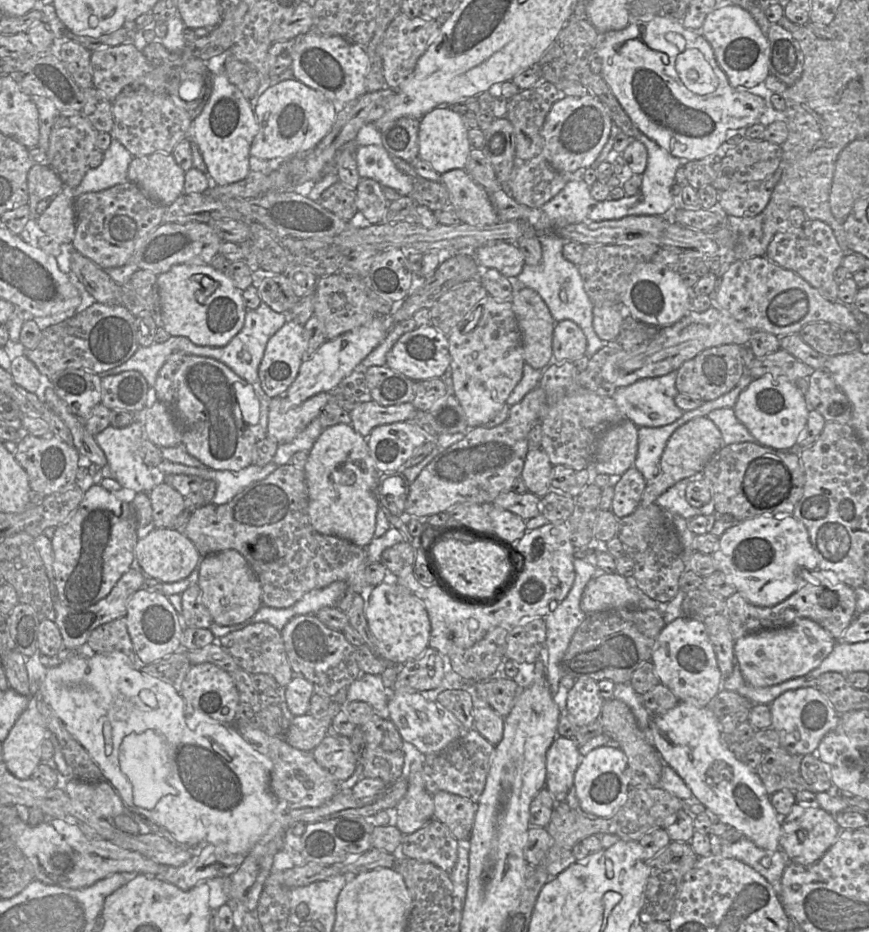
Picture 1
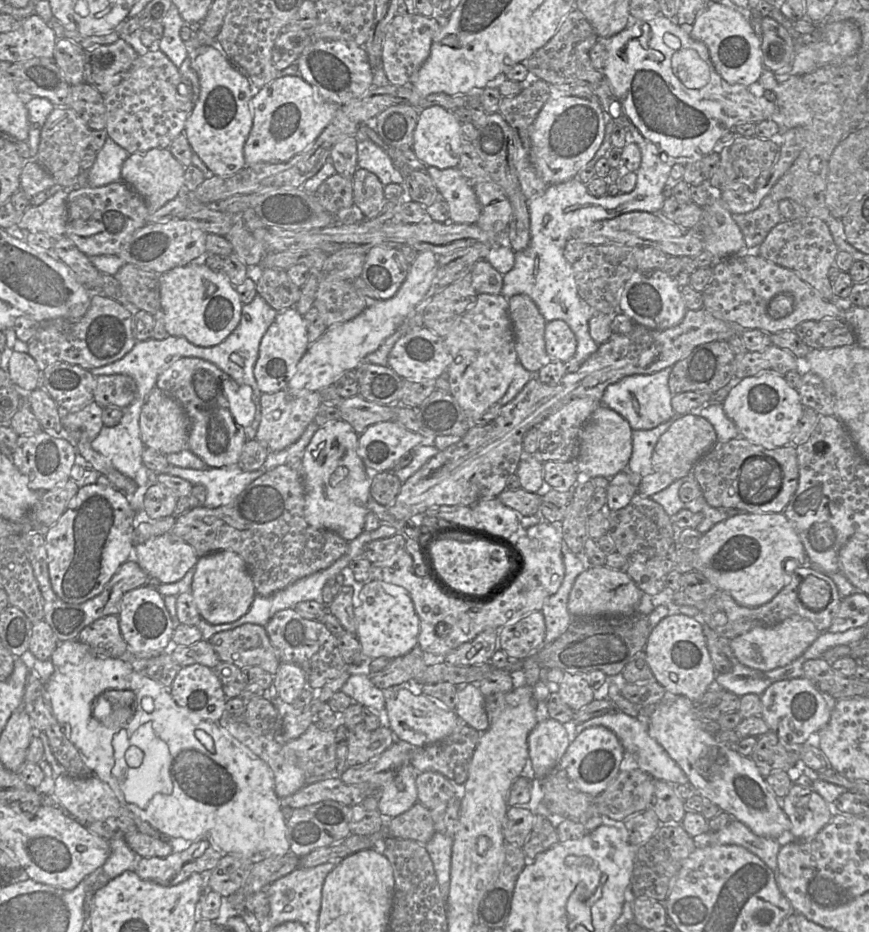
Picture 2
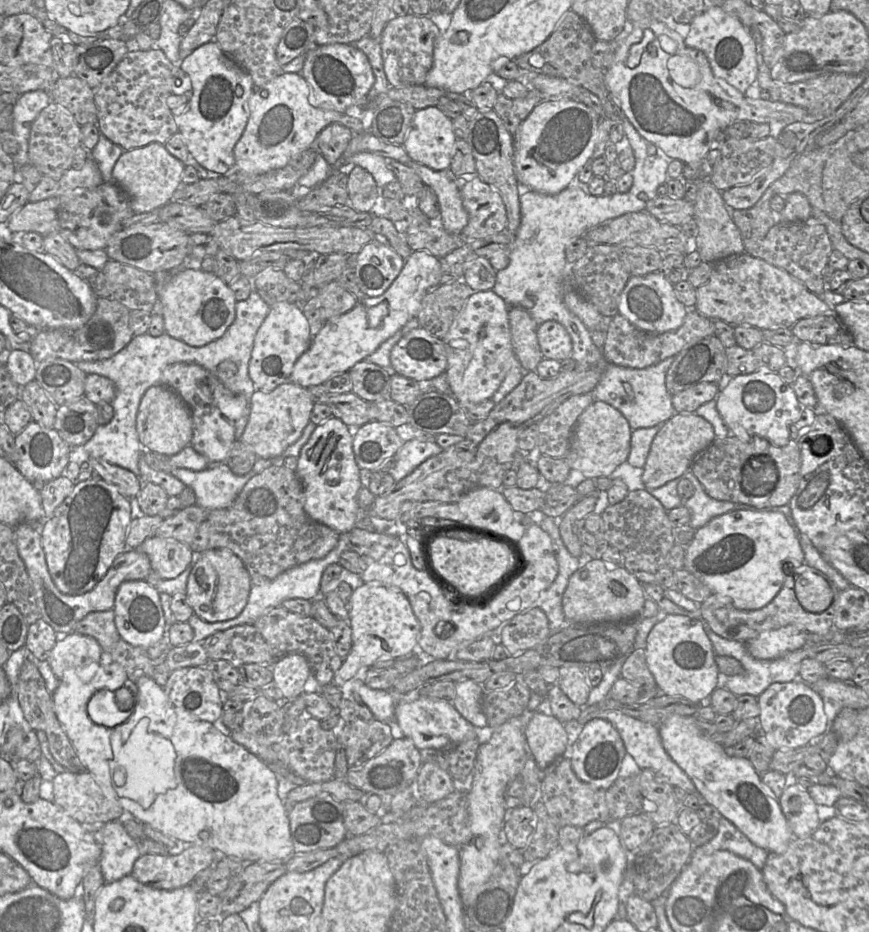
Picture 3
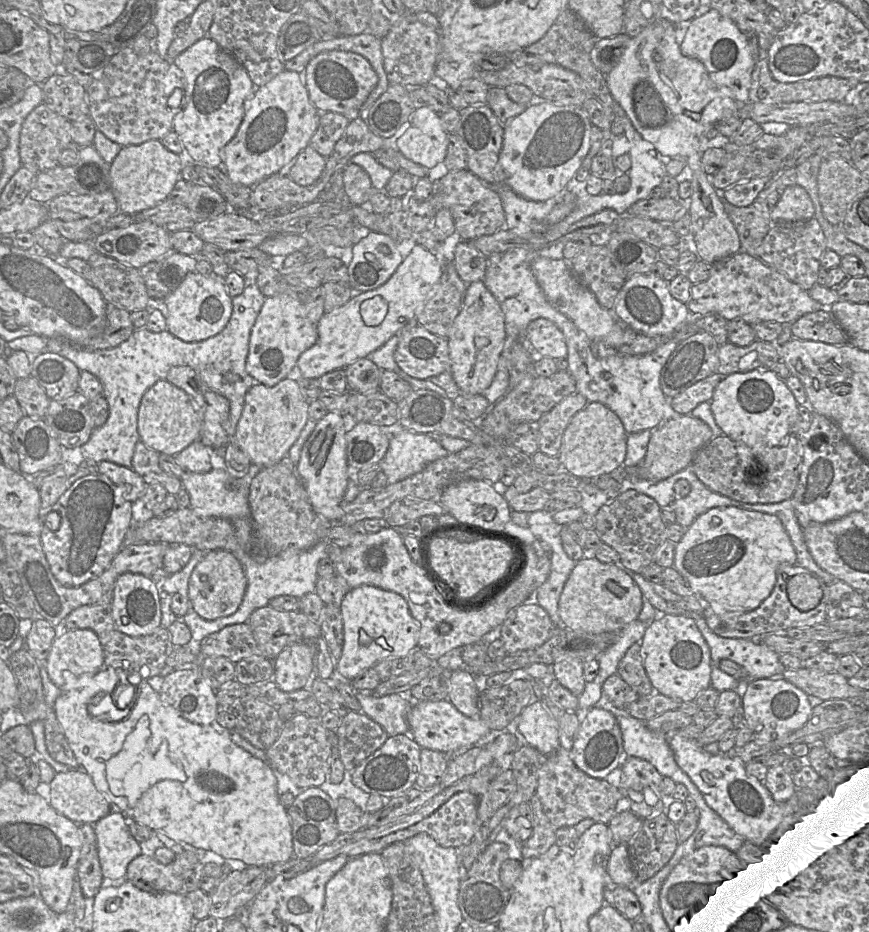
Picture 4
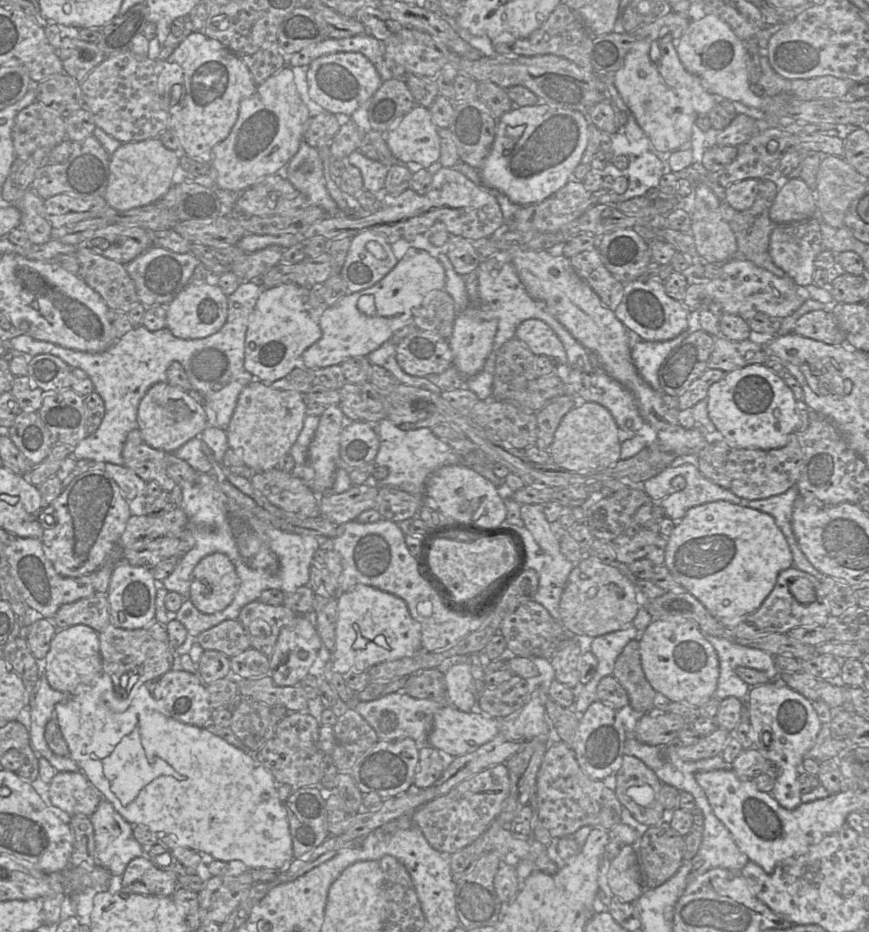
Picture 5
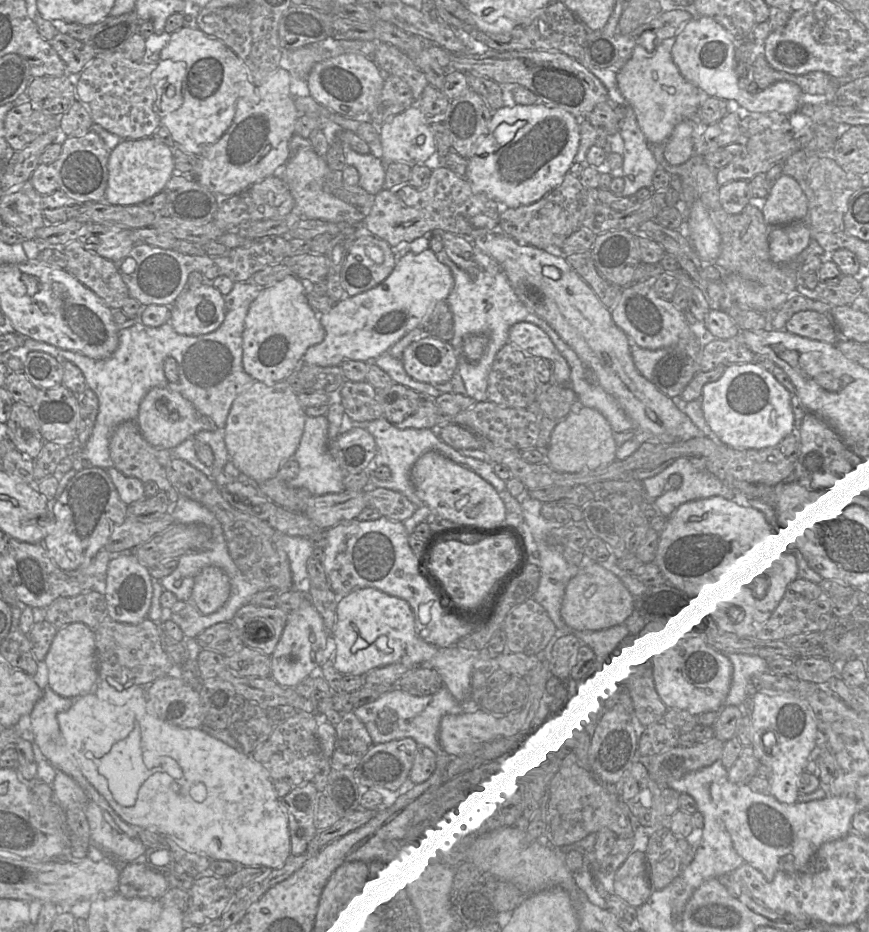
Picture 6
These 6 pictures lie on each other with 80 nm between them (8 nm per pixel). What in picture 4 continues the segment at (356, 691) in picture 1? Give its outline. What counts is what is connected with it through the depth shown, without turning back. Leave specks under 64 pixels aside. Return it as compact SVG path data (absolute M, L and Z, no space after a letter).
M356 692L361 711L378 723L389 737L409 734L407 714L413 700L400 694L376 696L372 692Z

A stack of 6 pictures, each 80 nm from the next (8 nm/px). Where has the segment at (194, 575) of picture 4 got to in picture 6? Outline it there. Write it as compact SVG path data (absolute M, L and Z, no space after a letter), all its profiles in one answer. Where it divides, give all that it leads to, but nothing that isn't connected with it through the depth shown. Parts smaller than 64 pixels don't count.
M207 566L195 576L192 603L200 613L207 615L217 611L229 596L229 578L222 569Z

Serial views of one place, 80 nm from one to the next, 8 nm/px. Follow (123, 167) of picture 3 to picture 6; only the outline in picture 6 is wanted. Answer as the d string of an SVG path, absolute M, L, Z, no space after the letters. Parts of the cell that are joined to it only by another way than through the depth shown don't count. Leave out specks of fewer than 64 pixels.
M153 137L122 140L110 153L104 201L111 205L137 205L163 191L175 173L172 149Z

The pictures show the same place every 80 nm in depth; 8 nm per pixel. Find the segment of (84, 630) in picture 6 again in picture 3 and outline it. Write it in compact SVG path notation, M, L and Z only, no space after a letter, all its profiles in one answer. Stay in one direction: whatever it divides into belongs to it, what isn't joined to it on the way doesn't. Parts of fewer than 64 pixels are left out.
M76 632L59 637L47 659L58 679L68 668L84 667L103 660L105 656L97 640Z

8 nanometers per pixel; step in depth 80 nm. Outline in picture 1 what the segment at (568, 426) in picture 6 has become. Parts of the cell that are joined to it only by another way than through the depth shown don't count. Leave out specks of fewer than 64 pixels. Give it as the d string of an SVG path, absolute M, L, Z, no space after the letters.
M623 420L604 432L590 463L592 475L622 475L634 465L638 452L638 428L632 421Z

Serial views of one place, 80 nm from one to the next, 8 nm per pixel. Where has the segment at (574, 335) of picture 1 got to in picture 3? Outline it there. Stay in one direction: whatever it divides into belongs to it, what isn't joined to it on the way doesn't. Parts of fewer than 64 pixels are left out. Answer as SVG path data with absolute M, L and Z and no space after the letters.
M549 320L539 324L537 338L544 358L557 361L571 358L572 339L559 322Z

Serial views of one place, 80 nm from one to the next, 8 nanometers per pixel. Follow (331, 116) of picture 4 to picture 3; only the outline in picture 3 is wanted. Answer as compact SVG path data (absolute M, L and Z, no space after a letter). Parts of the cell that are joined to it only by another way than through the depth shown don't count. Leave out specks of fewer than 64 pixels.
M340 123L326 126L315 138L311 148L321 154L330 166L335 166L345 152L353 132Z

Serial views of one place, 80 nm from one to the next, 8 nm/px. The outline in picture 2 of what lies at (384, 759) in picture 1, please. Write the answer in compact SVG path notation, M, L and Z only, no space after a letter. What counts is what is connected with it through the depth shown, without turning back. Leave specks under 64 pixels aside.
M363 722L348 730L346 768L362 766L375 759L396 740L388 727L369 730Z

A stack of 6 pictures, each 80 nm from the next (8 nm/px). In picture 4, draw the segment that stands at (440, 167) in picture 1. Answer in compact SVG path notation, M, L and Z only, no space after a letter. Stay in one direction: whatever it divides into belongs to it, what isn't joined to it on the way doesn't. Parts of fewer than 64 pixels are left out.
M429 106L415 109L393 146L407 159L432 169L442 163L447 153L448 138L439 115Z

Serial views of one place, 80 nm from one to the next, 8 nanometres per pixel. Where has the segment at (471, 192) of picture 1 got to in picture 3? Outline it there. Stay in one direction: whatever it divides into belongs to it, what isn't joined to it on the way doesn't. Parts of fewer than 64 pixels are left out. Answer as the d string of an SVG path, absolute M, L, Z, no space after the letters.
M417 162L404 164L411 167L426 187L435 194L440 208L440 223L450 234L461 234L468 223L468 214L462 205L456 176L450 169L435 171Z

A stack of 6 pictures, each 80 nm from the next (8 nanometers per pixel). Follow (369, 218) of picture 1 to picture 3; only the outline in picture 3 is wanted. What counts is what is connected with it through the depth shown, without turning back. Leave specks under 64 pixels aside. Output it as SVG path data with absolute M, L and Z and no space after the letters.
M360 166L348 172L347 190L349 203L359 212L370 212L379 203L380 189L373 176Z

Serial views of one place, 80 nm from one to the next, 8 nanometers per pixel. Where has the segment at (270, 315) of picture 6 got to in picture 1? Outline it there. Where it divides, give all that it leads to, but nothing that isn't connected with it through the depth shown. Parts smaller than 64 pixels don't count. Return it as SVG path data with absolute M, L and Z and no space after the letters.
M288 319L268 340L258 368L258 376L264 393L269 398L284 395L295 380L306 356L305 327Z

